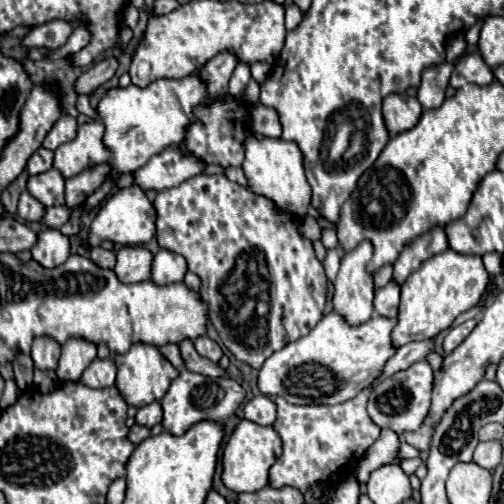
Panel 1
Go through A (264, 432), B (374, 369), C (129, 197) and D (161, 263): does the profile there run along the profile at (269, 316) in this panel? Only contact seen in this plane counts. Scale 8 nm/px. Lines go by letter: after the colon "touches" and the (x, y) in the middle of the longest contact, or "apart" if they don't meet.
A: apart
B: touches (292, 341)
C: touches (156, 218)
D: touches (178, 253)

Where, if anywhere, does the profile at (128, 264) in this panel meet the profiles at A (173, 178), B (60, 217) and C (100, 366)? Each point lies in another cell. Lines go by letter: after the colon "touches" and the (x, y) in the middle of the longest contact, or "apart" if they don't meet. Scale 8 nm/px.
A: apart
B: apart
C: apart

